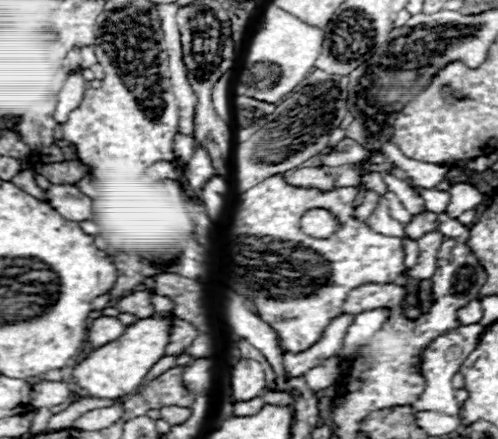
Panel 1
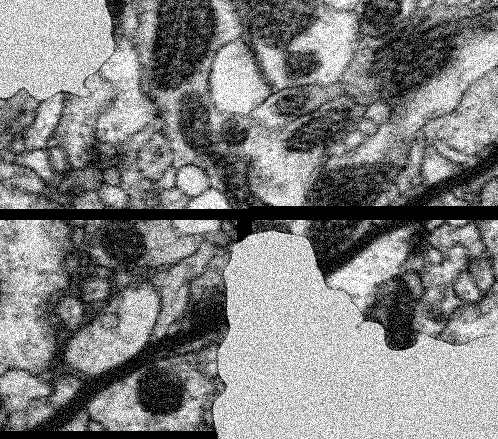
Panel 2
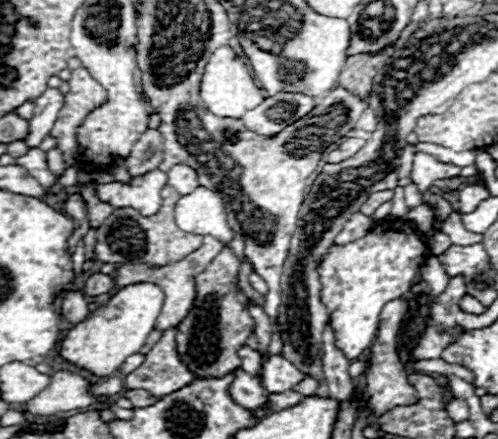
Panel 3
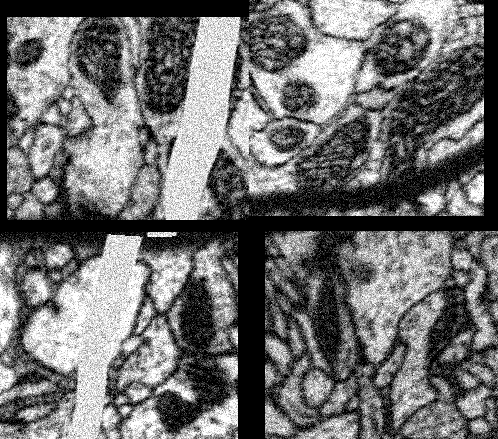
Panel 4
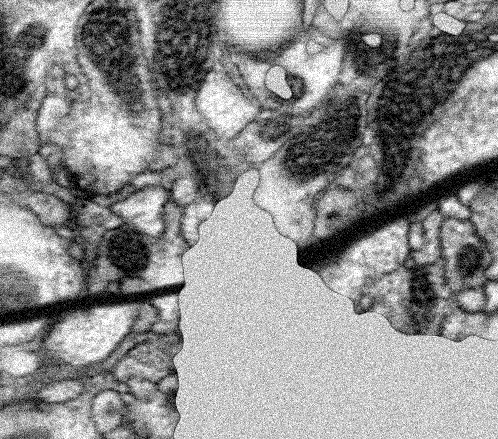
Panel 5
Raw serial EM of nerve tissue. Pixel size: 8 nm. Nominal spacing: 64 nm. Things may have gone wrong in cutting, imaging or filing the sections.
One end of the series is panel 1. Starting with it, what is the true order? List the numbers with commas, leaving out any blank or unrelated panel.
1, 5, 4, 3, 2

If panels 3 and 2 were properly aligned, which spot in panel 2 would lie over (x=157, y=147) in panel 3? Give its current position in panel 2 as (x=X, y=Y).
(x=165, y=149)

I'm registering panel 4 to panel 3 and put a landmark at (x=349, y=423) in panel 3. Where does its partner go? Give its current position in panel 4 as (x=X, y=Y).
(x=376, y=430)

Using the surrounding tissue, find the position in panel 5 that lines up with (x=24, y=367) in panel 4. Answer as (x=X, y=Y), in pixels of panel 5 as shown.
(x=49, y=353)

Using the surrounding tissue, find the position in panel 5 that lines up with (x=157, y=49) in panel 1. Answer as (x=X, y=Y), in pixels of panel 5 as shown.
(x=136, y=50)

